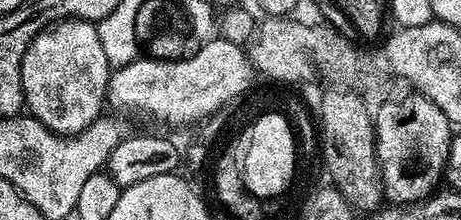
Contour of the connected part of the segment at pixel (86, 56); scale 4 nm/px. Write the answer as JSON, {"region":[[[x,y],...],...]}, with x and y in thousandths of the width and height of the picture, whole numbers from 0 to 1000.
{"region":[[[171,82],[132,86],[115,127],[74,168],[52,236],[48,441],[54,495],[121,609],[171,609],[223,514],[241,332],[210,114]]]}

